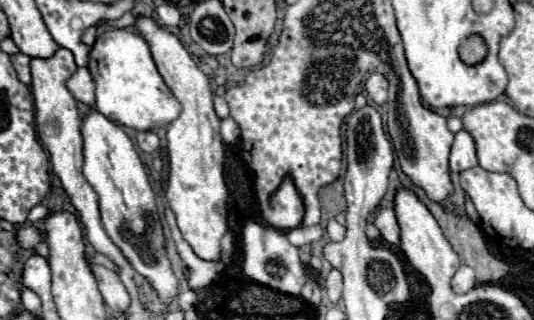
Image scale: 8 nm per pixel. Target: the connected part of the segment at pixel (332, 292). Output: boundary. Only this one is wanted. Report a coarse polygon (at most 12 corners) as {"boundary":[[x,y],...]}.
{"boundary":[[337,269],[327,275],[327,295],[339,303],[343,277]]}

